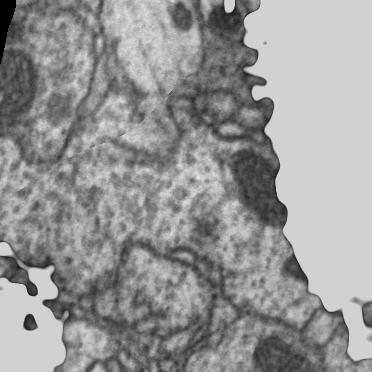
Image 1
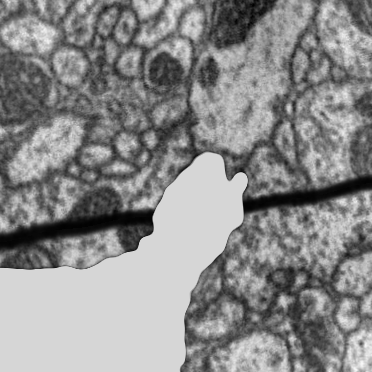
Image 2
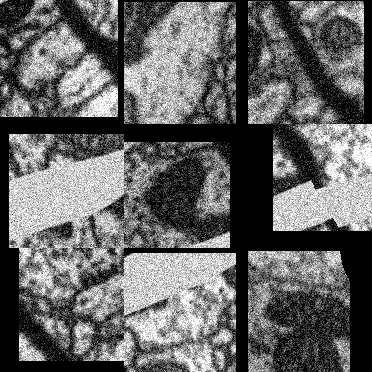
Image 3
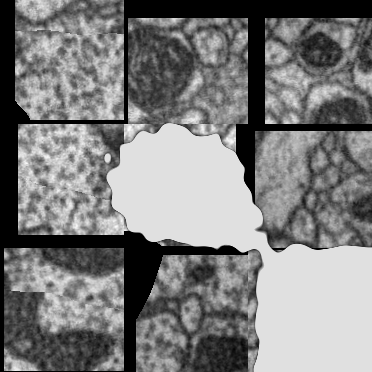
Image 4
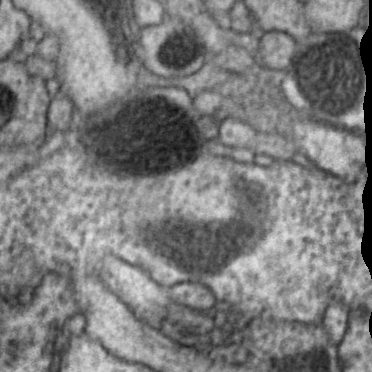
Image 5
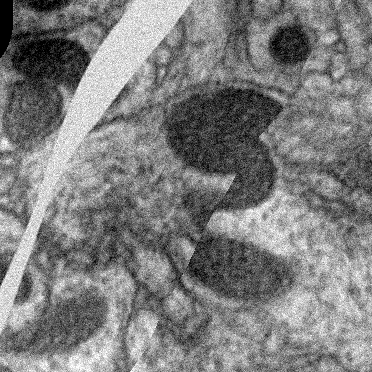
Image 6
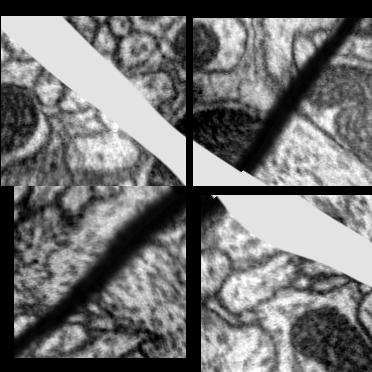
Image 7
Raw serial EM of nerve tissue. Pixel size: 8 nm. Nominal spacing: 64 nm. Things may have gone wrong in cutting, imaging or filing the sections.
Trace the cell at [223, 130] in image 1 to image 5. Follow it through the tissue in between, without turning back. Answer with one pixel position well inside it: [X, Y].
[246, 155]

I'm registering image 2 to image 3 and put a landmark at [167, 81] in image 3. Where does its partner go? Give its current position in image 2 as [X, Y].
[238, 102]

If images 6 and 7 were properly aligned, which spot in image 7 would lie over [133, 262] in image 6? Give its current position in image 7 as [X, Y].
[262, 291]

